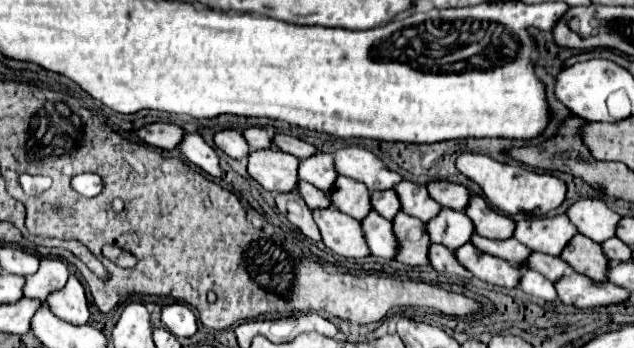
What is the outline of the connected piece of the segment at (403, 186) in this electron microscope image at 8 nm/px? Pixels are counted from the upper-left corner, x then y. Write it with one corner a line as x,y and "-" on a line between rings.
402,180
400,184
394,186
394,190
398,192
398,198
402,202
402,212
416,216
422,222
432,220
442,210
442,206
430,198
426,186

